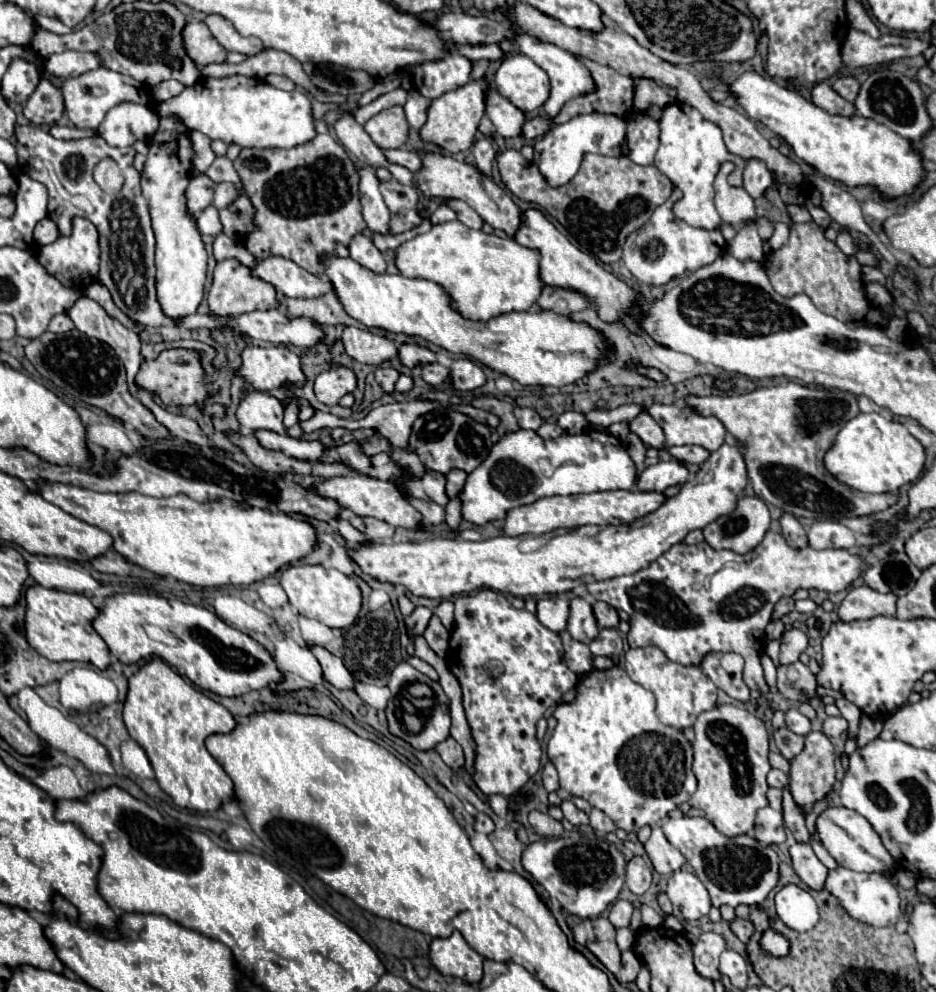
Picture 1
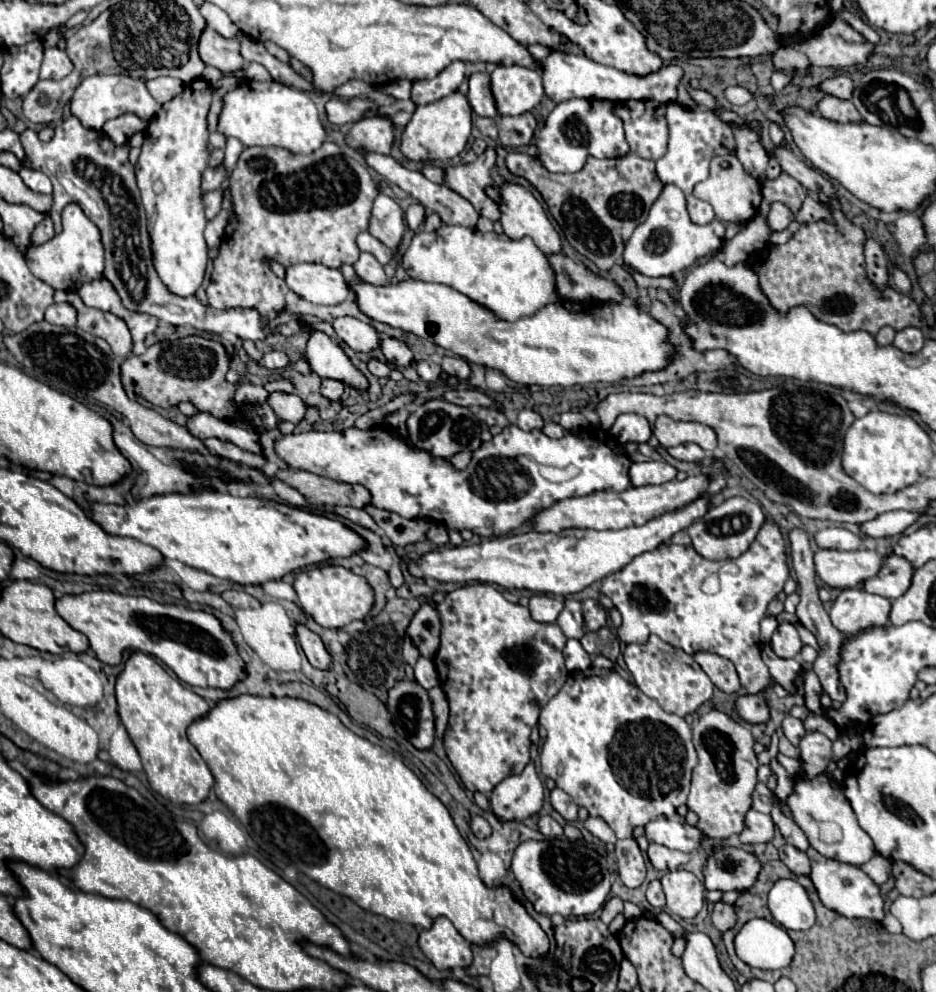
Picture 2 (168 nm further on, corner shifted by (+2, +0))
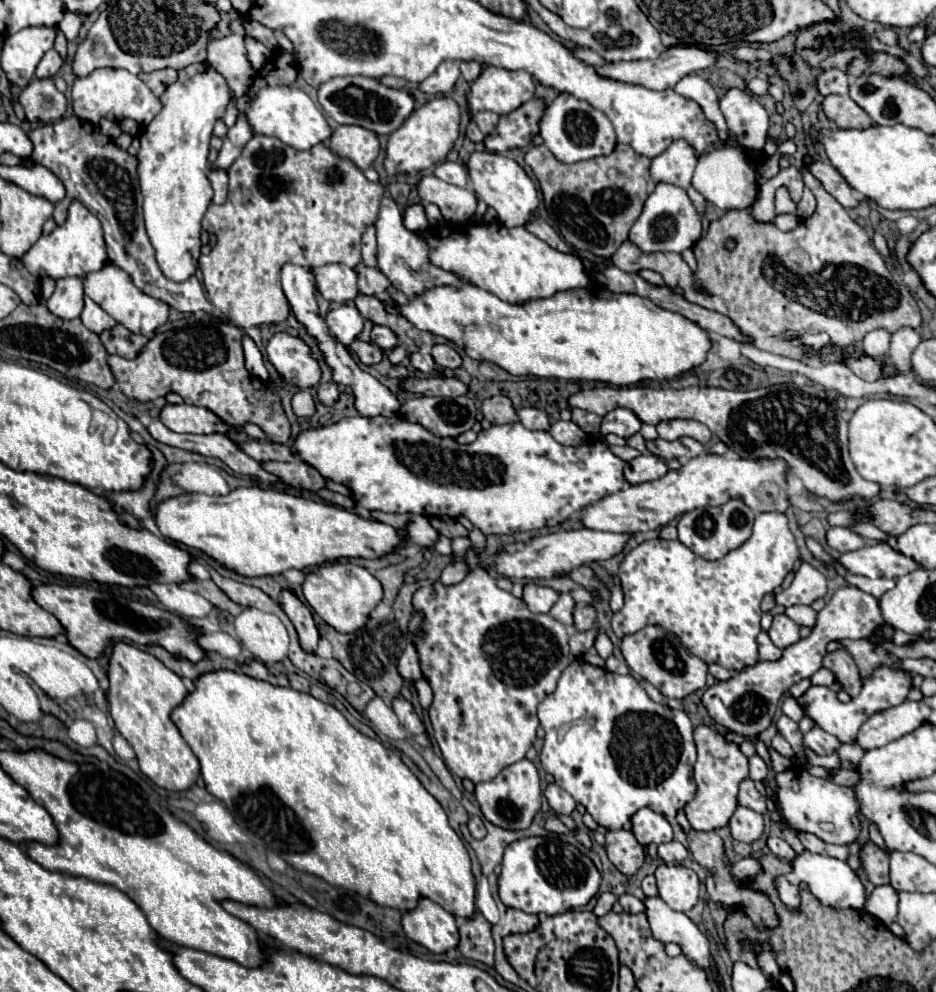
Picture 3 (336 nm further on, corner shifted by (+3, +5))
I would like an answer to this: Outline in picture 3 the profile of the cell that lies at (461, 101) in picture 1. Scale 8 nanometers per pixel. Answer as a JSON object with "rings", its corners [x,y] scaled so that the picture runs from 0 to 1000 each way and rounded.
{"rings":[[[468,98],[464,102],[453,104],[429,124],[429,128],[425,128],[415,138],[412,158],[410,158],[412,176],[415,178],[429,176],[429,174],[444,176],[444,174],[470,164],[483,150],[485,142],[489,140],[489,130],[491,130],[491,112],[489,112],[489,106],[485,100]]]}

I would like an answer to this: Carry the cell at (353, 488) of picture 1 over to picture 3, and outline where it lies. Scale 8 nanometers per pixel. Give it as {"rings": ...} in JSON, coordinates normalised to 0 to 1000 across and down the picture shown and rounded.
{"rings":[[[314,463],[312,467],[297,467],[297,465],[286,465],[280,467],[280,471],[295,479],[299,485],[316,491],[316,493],[329,493],[329,495],[340,495],[346,491],[346,481],[329,467],[323,463]]]}

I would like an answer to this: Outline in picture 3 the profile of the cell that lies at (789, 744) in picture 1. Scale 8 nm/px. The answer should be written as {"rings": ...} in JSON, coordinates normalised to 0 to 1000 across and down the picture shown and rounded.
{"rings":[[[831,739],[827,745],[825,745],[825,753],[833,759],[833,761],[838,761],[838,763],[848,763],[848,757],[846,757],[846,753],[842,751],[842,747]]]}

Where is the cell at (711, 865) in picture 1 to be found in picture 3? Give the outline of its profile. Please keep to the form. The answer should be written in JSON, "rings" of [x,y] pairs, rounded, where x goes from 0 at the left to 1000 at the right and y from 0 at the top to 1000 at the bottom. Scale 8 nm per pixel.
{"rings":[[[688,814],[675,822],[675,840],[679,842],[684,852],[694,852],[694,850],[712,850],[718,848],[718,834],[709,826],[709,822],[699,820],[697,816]]]}

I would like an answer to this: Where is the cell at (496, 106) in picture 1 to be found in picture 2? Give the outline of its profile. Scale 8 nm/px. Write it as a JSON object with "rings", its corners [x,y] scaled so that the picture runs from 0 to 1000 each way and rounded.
{"rings":[[[510,73],[510,75],[505,75],[505,77],[501,79],[501,93],[499,93],[499,99],[501,99],[503,109],[505,109],[512,117],[525,119],[525,121],[531,121],[531,119],[533,119],[529,101],[527,101],[527,95],[525,95],[525,81],[522,81],[522,75]]]}

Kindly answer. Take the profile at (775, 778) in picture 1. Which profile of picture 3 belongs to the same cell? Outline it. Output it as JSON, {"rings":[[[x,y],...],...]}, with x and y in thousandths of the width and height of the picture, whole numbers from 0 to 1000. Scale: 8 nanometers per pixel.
{"rings":[[[803,761],[801,765],[801,785],[803,787],[814,787],[814,785],[818,785],[823,779],[821,779],[821,773],[818,773],[818,769],[810,763],[810,761]]]}

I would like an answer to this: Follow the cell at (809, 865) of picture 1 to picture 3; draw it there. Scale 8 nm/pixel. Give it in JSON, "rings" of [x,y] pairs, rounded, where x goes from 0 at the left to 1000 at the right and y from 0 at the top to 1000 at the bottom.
{"rings":[[[821,844],[821,848],[818,848],[818,852],[821,852],[821,856],[829,862],[829,864],[833,864],[833,866],[840,866],[840,868],[846,868],[848,864],[850,864],[850,860],[848,860],[848,856],[838,848],[838,846],[833,846],[833,844]]]}

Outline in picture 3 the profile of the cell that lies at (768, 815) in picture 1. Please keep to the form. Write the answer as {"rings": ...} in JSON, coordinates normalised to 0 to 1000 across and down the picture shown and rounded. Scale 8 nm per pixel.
{"rings":[[[788,814],[782,822],[782,826],[778,828],[780,840],[784,844],[784,848],[795,848],[795,850],[803,850],[808,848],[814,838],[816,838],[816,826],[812,820],[797,816],[797,814]]]}

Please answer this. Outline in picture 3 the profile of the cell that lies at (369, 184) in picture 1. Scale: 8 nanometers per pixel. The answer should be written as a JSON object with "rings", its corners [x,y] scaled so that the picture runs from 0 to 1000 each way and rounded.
{"rings":[[[408,201],[406,217],[402,223],[402,237],[404,237],[404,271],[417,281],[423,293],[432,295],[436,301],[442,301],[444,297],[462,291],[462,289],[494,289],[496,281],[491,281],[485,275],[479,275],[474,271],[468,271],[459,265],[462,249],[442,233],[436,233],[429,225],[429,215],[423,209],[419,201]]]}

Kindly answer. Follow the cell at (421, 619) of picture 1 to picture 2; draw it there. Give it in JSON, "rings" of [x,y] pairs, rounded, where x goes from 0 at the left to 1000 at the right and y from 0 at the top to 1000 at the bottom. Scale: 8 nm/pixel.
{"rings":[[[433,641],[433,647],[431,647],[431,663],[433,663],[433,667],[437,667],[439,671],[446,667],[446,663],[448,663],[448,655],[446,655],[446,651],[441,649],[441,645],[439,645],[439,641]]]}

